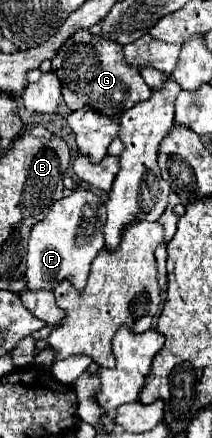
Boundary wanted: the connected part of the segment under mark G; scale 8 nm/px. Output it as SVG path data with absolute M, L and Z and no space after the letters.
M78 32L78 36L74 36L74 40L70 40L62 52L58 52L58 56L52 60L52 72L62 84L62 96L70 112L76 108L90 108L114 118L138 102L148 100L152 94L140 72L122 64L122 46L110 44L110 40L102 40L90 32Z

